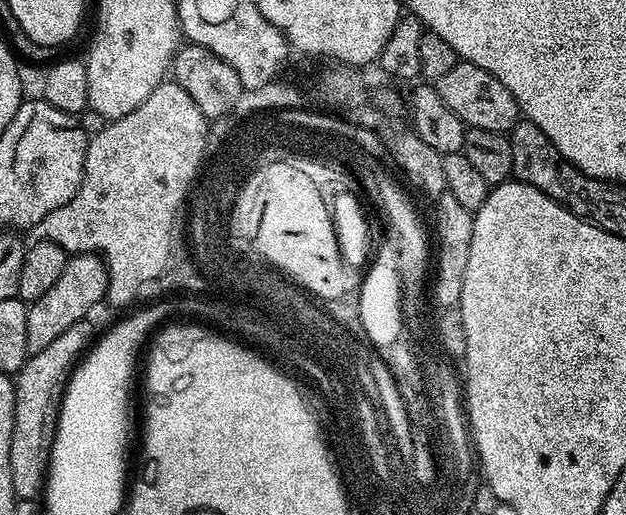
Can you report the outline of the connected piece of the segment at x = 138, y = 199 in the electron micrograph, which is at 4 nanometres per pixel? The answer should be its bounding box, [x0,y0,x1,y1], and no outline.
[42,80,209,306]

